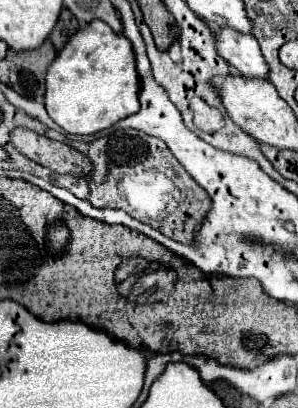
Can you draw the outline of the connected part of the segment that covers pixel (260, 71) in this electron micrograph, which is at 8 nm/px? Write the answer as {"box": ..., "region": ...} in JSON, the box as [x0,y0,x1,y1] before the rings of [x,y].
{"box":[215,29,269,81],"region":[[[221,29],[215,33],[219,55],[241,75],[249,79],[269,81],[269,65],[261,57],[261,49],[253,35],[243,35],[235,29]]]}

